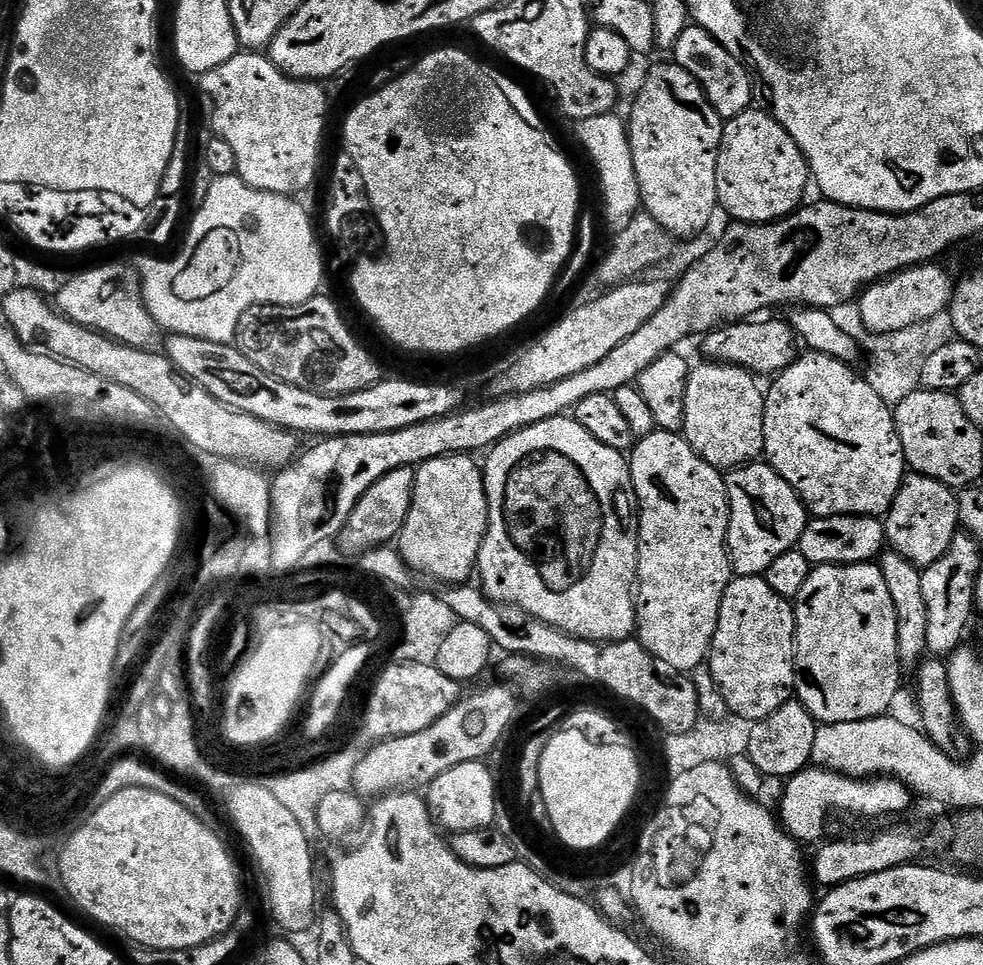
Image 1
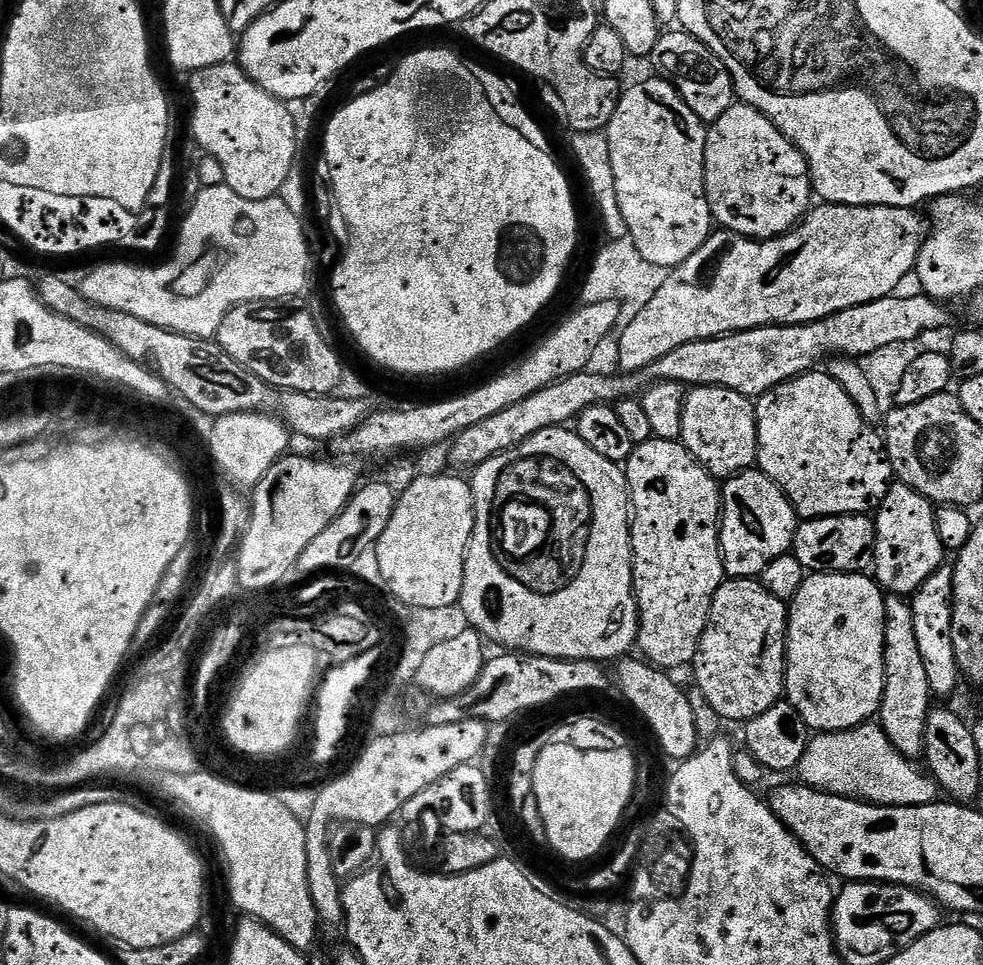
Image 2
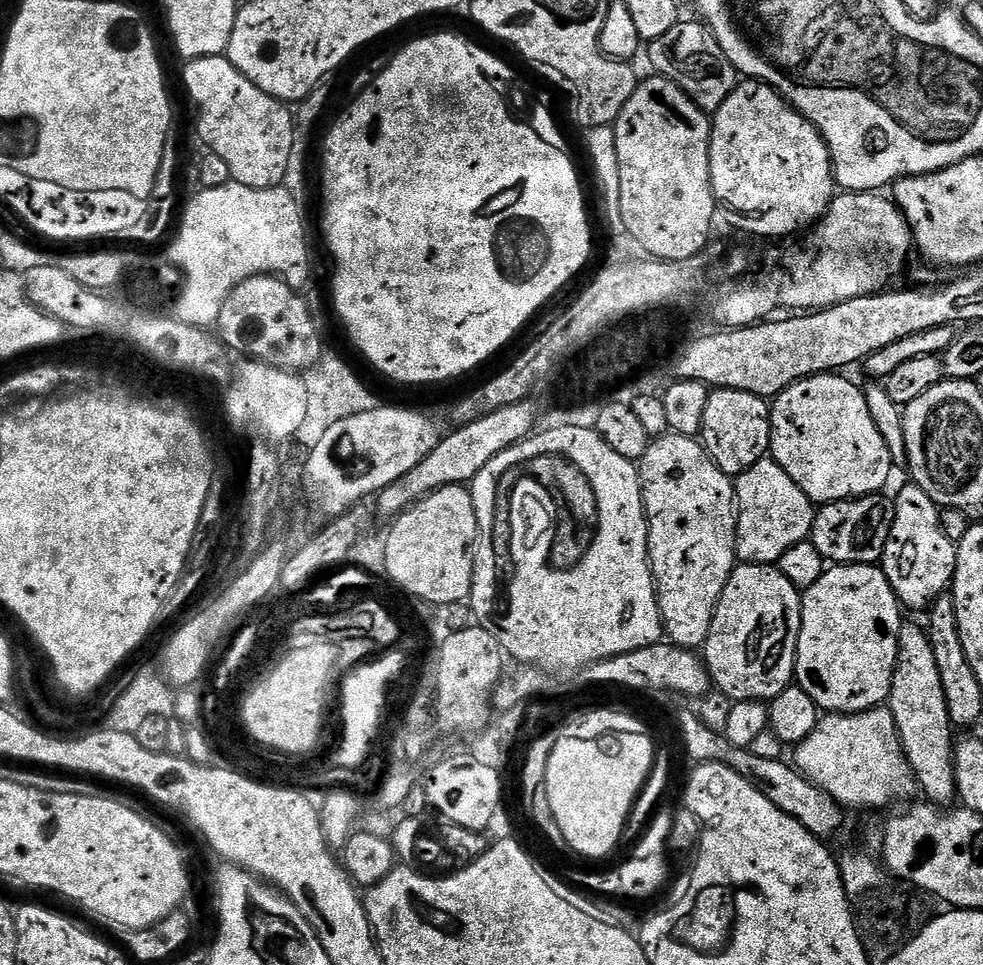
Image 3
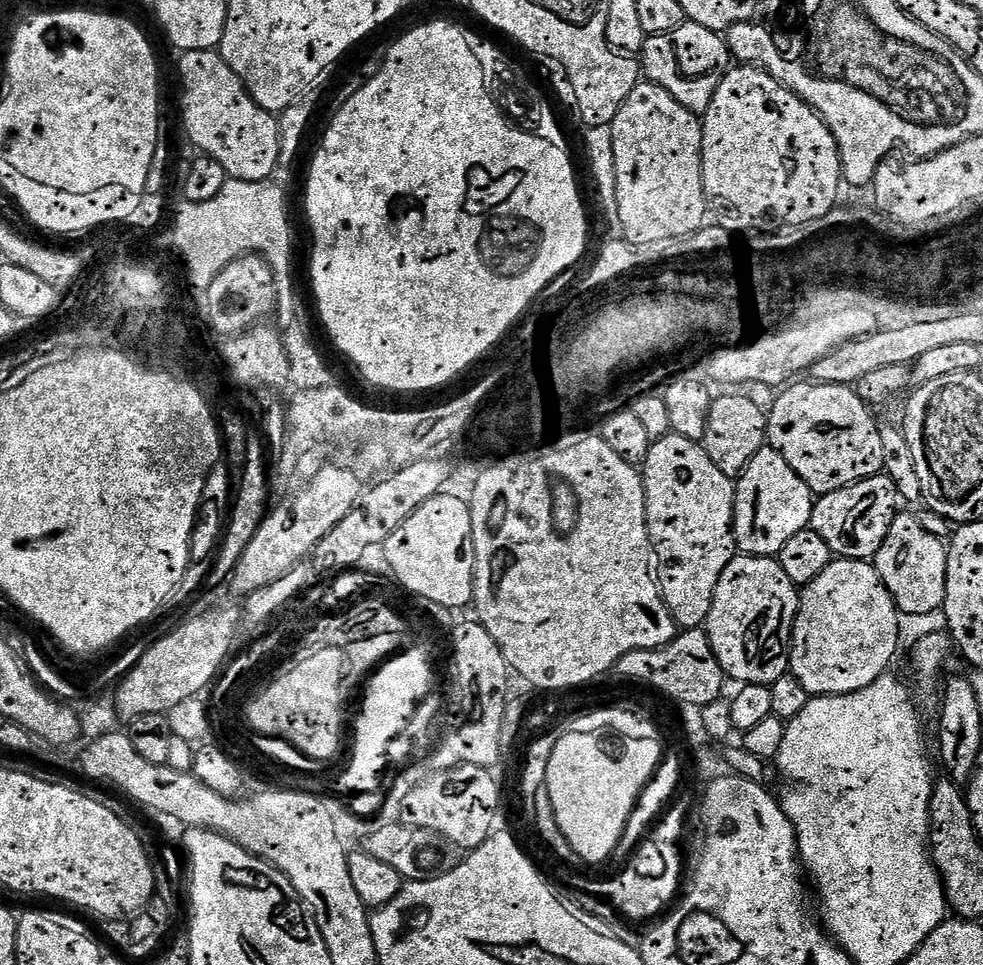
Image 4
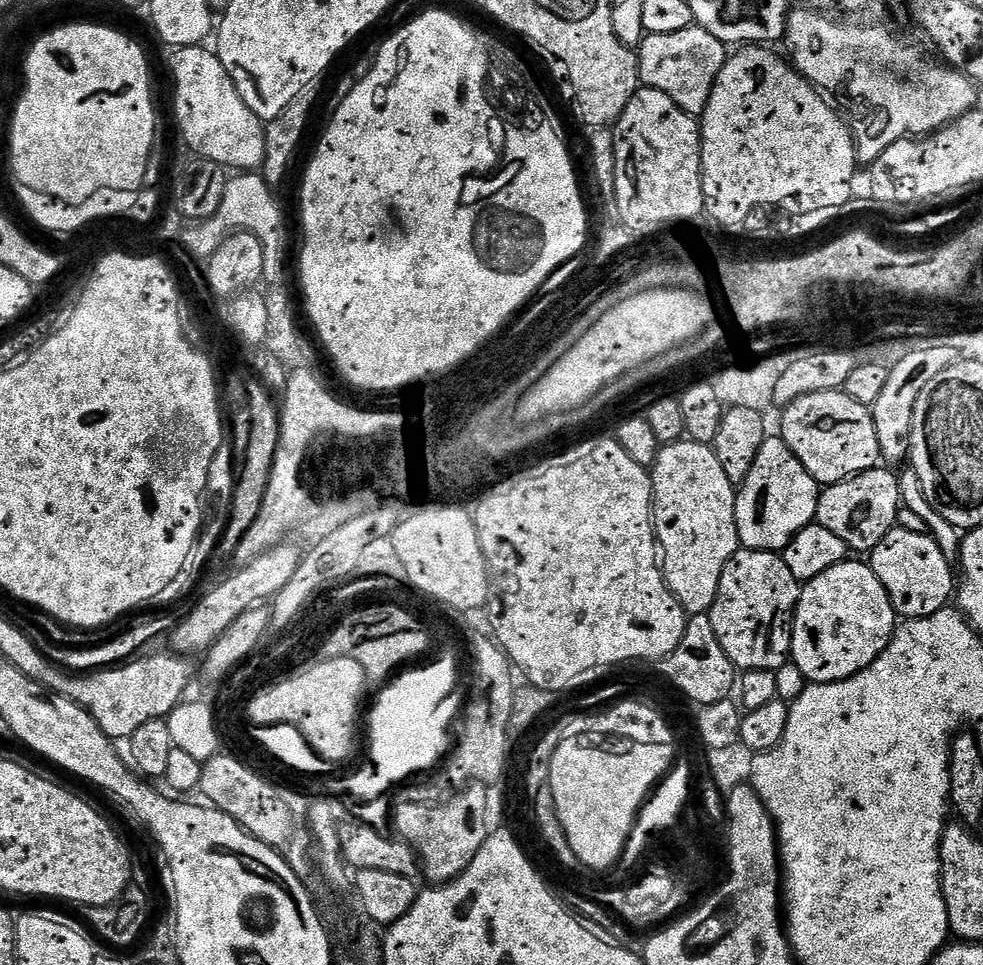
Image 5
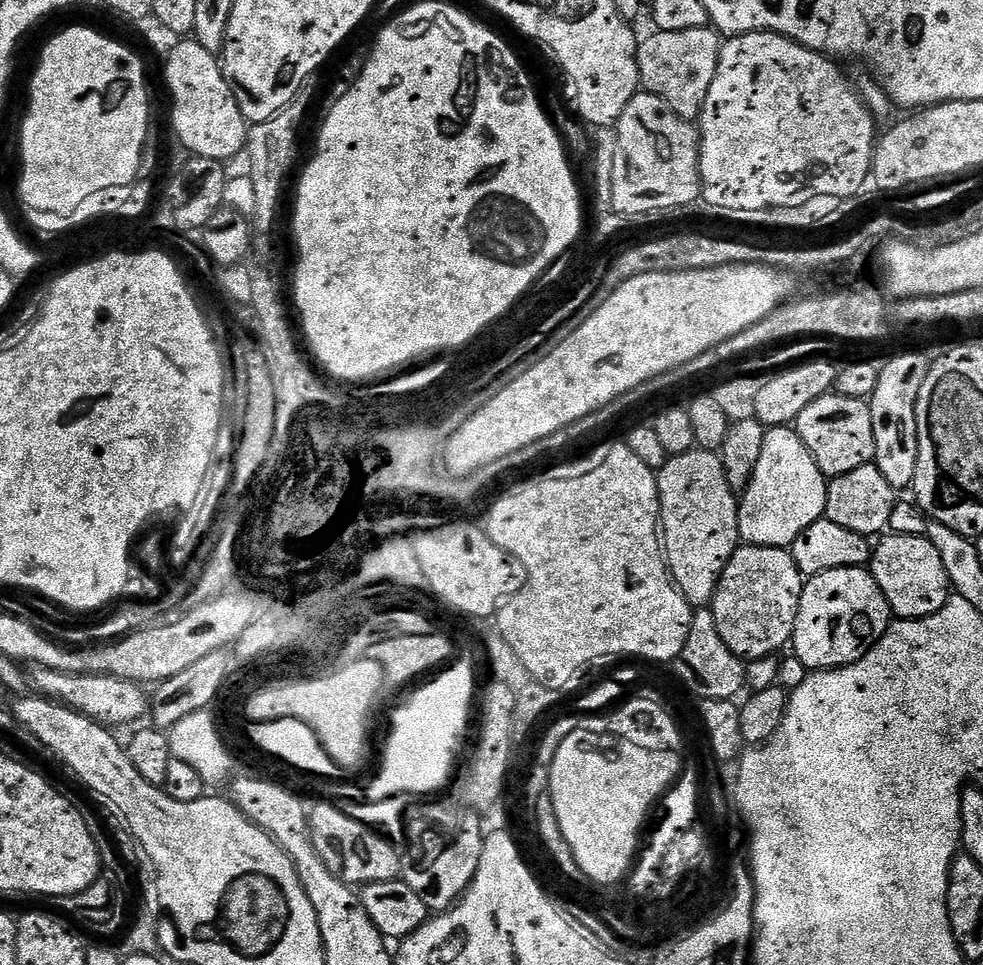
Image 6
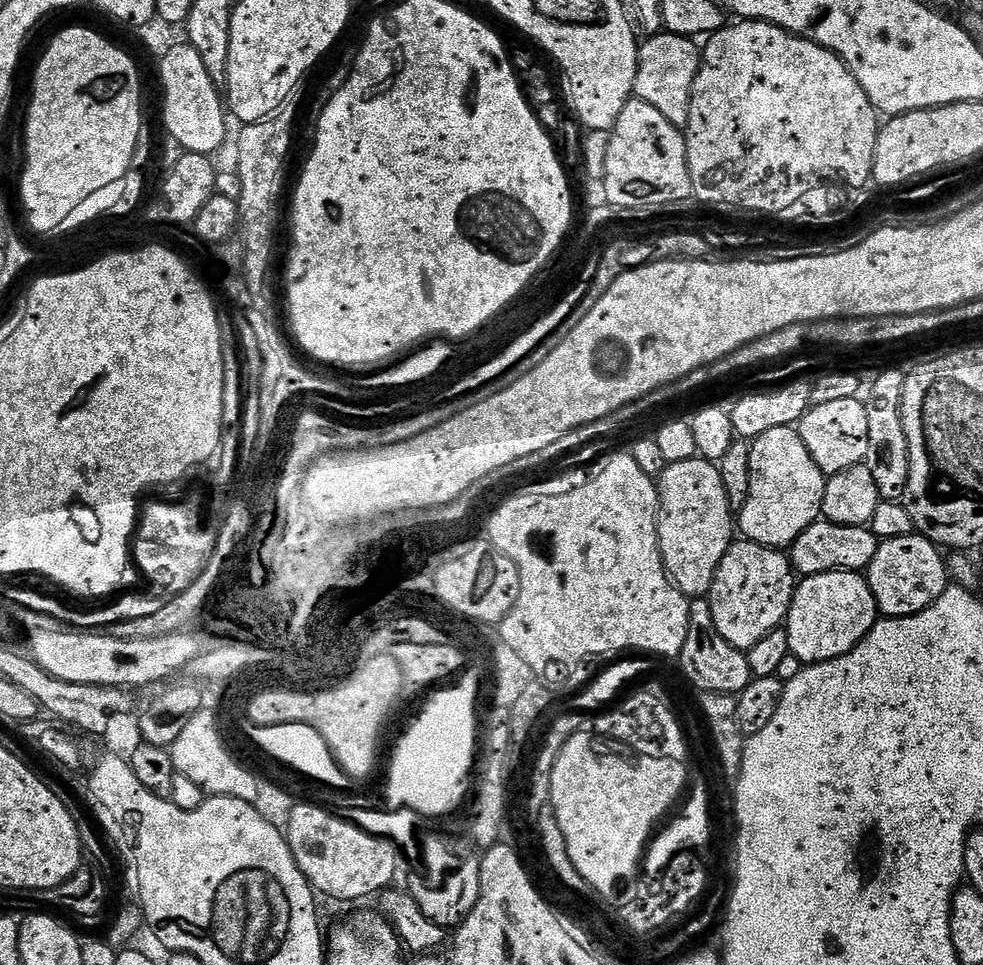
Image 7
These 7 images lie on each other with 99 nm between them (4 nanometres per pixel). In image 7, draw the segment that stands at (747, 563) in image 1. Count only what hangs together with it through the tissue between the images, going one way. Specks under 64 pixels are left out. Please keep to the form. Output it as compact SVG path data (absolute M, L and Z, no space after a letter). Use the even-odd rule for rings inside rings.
M795 427L766 430L756 440L751 441L750 450L750 494L746 506L738 509L738 528L745 537L755 544L764 544L767 548L787 549L801 536L815 520L821 519L824 510L824 486L826 477L822 469L814 462L810 450L802 442Z

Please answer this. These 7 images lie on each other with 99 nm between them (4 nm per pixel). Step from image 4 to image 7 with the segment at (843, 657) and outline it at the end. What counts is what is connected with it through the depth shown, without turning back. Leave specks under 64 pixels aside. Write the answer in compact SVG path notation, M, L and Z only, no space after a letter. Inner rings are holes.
M827 572L805 576L796 585L786 621L790 653L804 666L833 660L854 650L877 619L876 599L861 573Z

